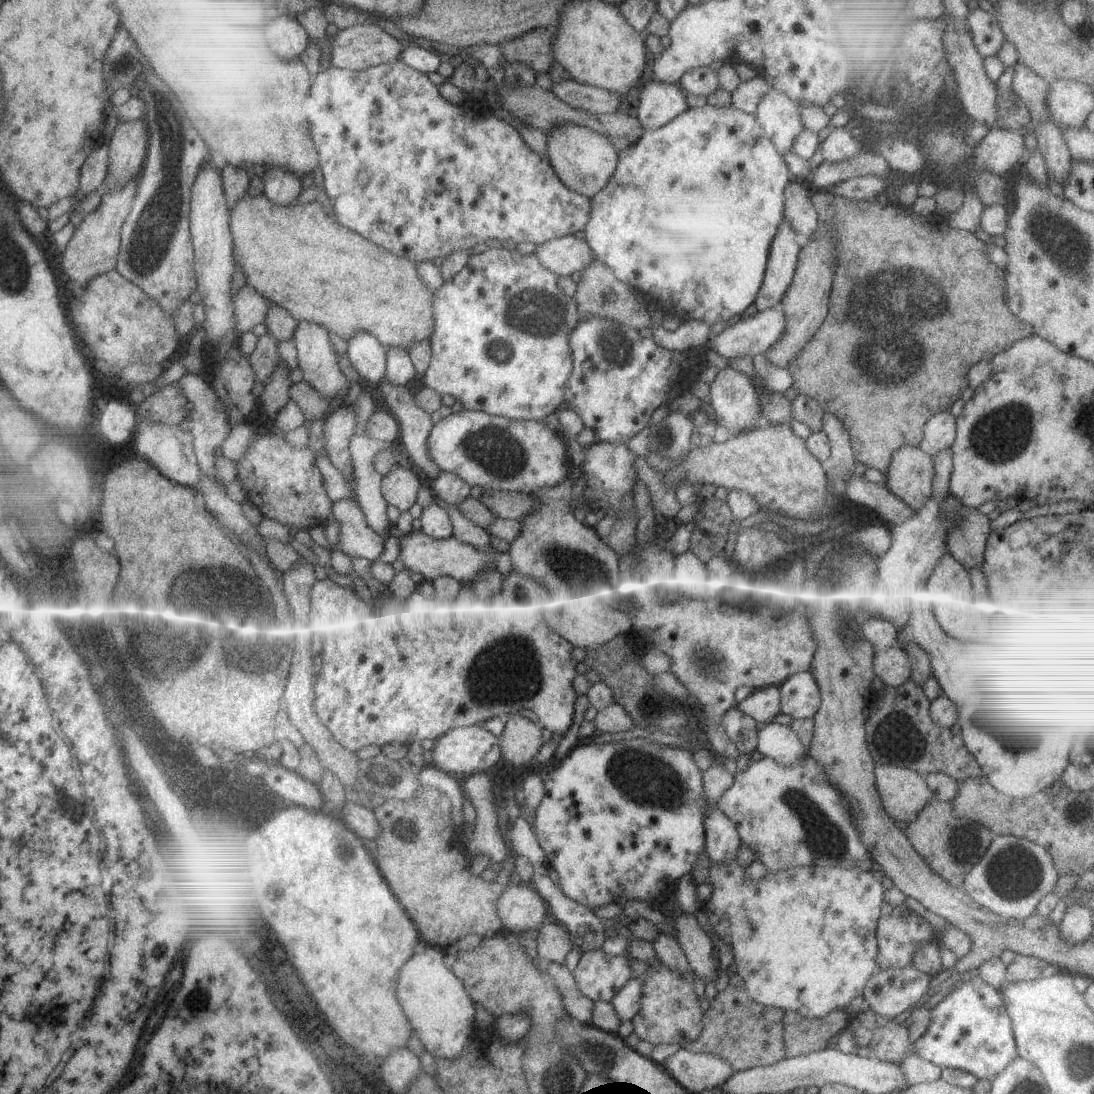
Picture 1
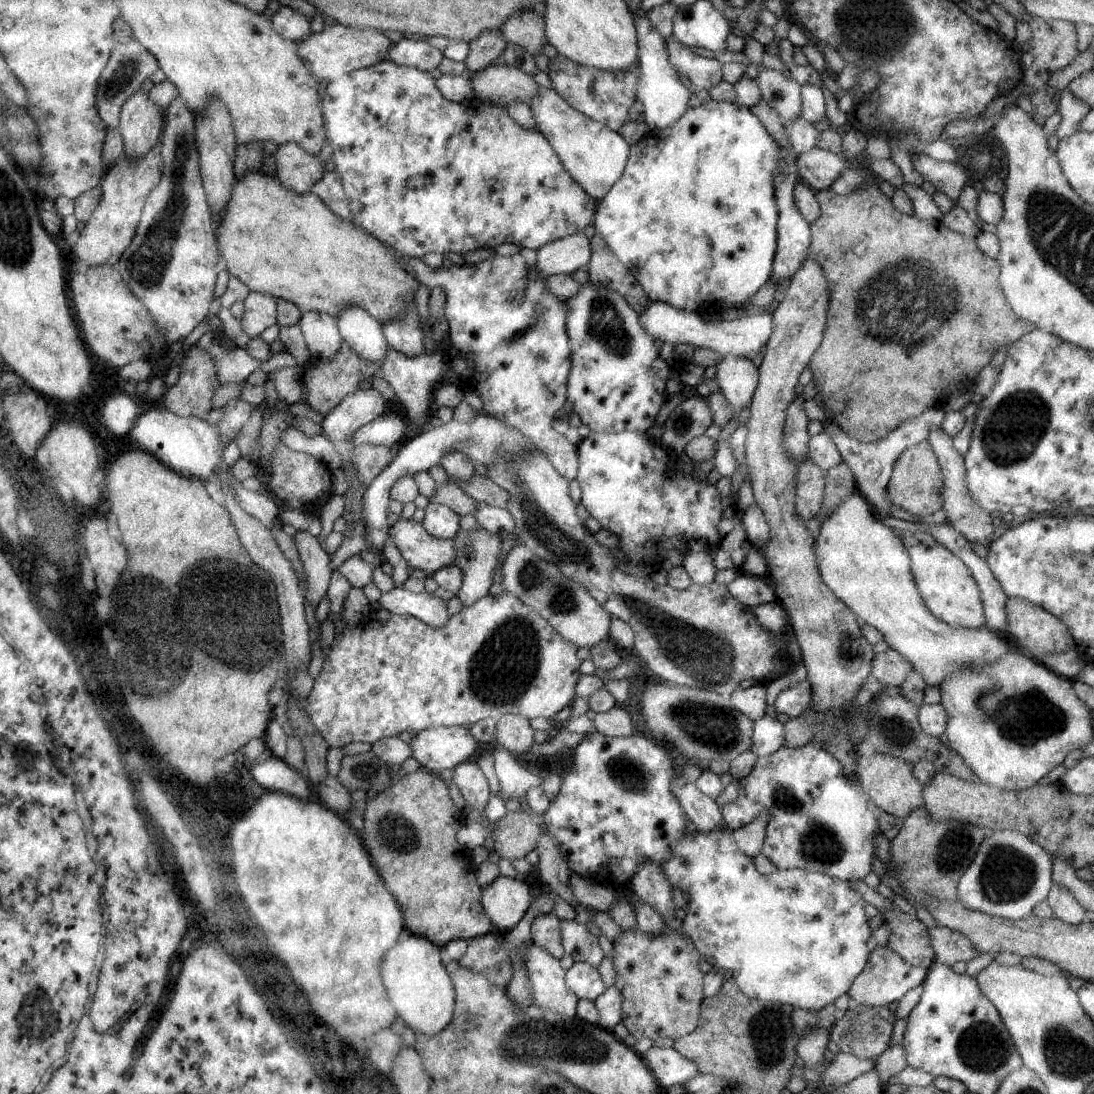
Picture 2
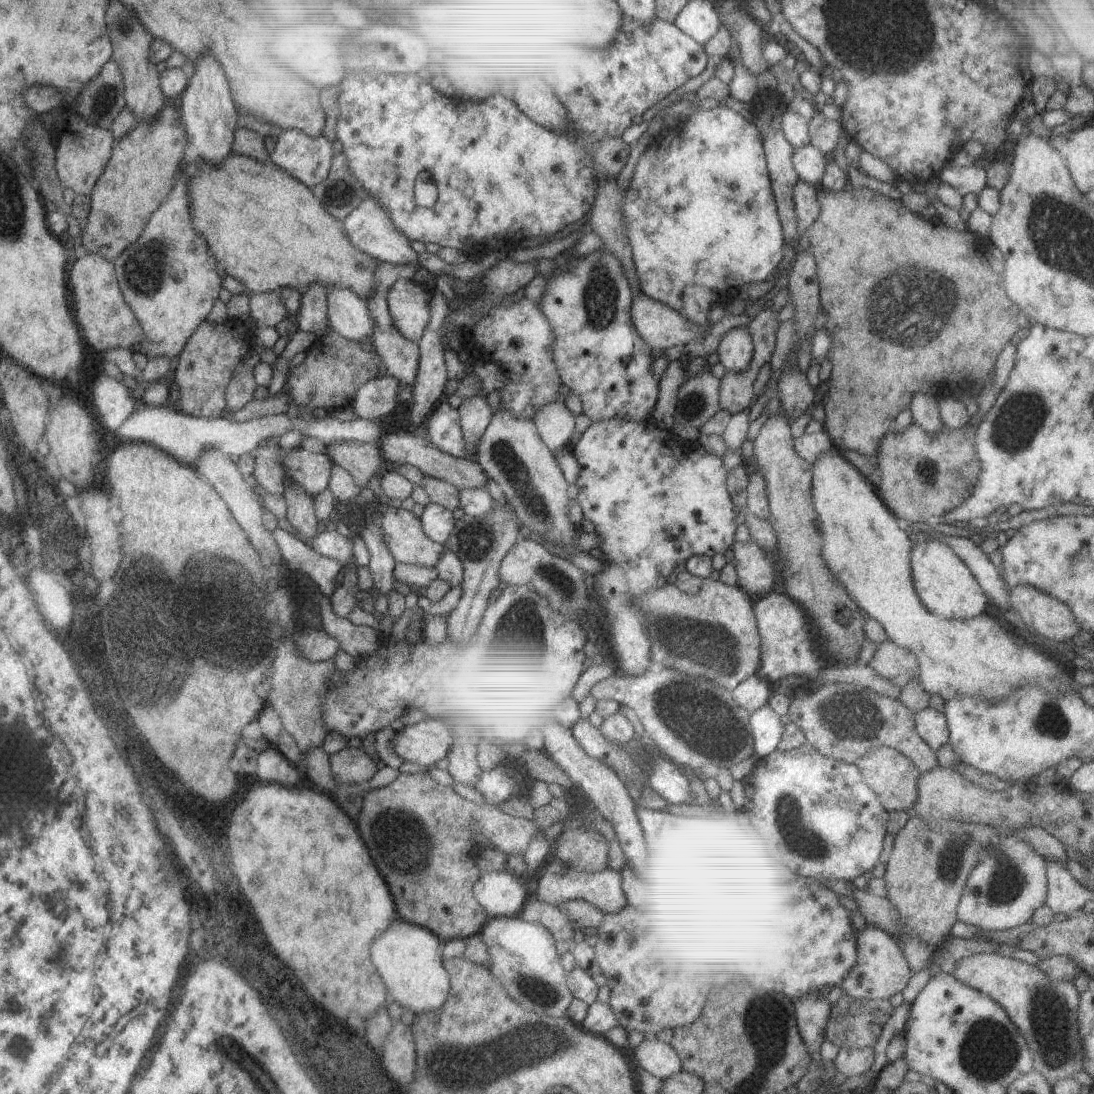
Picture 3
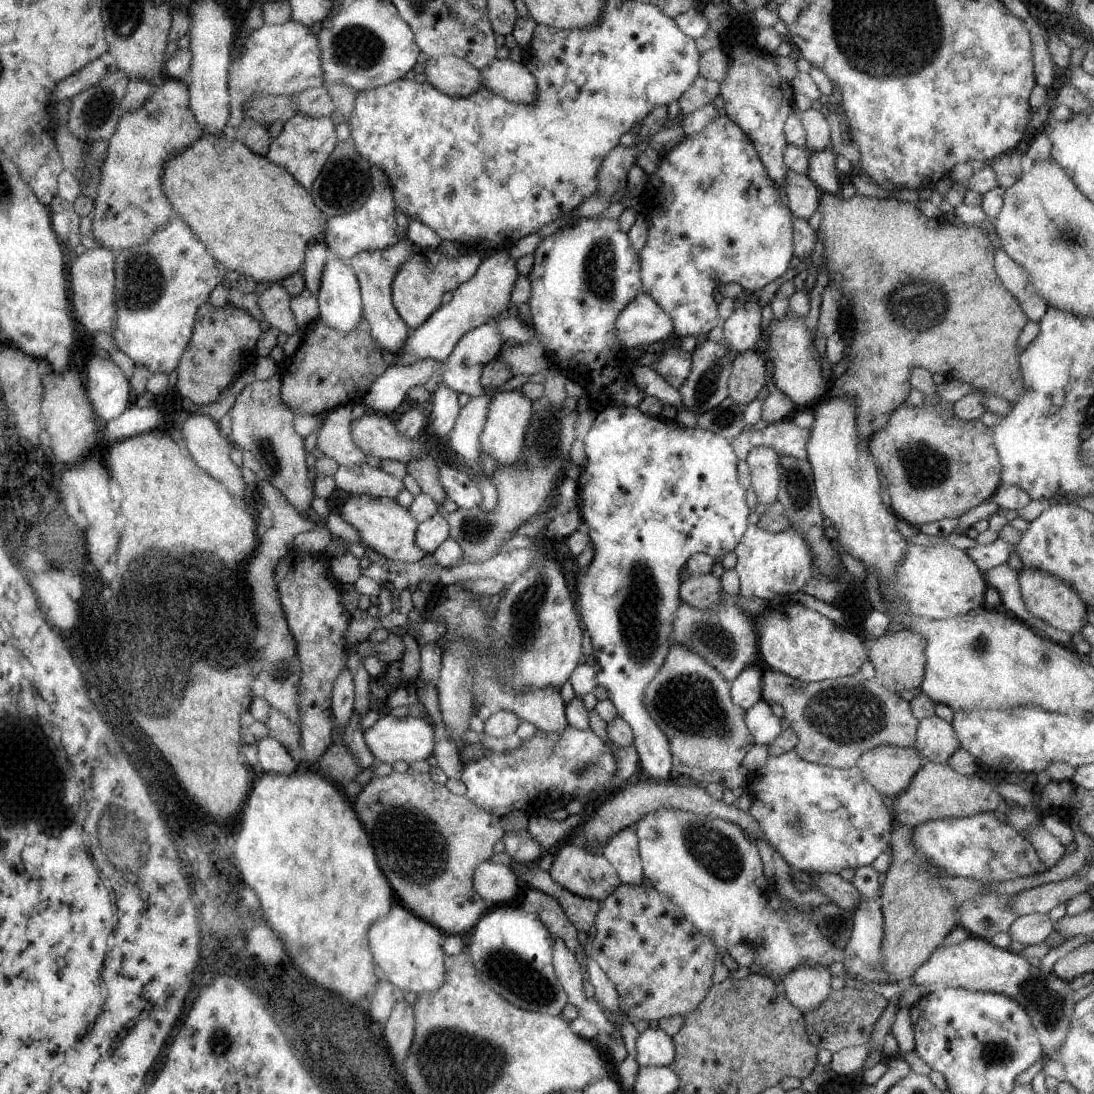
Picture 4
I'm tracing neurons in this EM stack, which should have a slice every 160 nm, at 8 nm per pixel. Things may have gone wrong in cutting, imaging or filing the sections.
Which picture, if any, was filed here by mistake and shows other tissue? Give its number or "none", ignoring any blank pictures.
none

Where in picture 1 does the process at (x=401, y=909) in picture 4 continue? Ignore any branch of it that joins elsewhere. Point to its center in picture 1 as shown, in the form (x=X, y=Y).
(x=439, y=1007)

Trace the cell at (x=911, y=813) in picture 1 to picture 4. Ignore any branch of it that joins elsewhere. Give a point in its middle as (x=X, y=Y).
(x=891, y=769)

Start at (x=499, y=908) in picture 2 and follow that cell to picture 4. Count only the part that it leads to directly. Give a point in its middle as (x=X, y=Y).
(x=497, y=883)

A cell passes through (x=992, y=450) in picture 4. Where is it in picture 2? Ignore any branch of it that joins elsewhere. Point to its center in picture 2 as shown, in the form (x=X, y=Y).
(x=916, y=484)

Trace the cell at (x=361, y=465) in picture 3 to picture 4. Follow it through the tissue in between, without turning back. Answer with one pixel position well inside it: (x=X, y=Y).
(x=336, y=441)

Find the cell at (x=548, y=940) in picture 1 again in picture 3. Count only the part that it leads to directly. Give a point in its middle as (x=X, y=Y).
(x=538, y=911)

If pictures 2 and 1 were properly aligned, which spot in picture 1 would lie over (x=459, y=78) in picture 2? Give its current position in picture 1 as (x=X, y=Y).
(x=452, y=78)

